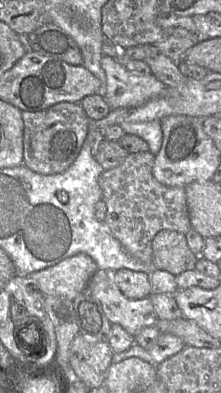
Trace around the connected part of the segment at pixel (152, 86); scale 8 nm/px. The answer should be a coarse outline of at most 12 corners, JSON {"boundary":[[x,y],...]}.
{"boundary":[[103,55],[100,94],[112,110],[139,107],[167,90]]}

